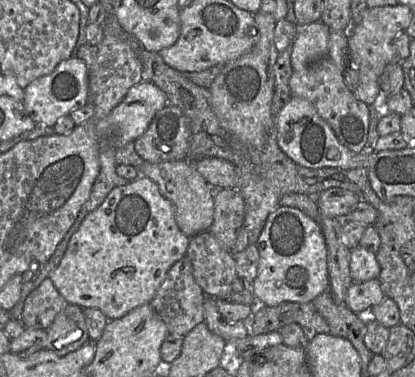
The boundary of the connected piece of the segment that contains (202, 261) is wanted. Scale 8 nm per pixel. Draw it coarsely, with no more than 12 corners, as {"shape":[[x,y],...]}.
{"shape":[[209,231],[185,255],[206,296],[259,305],[234,255]]}

